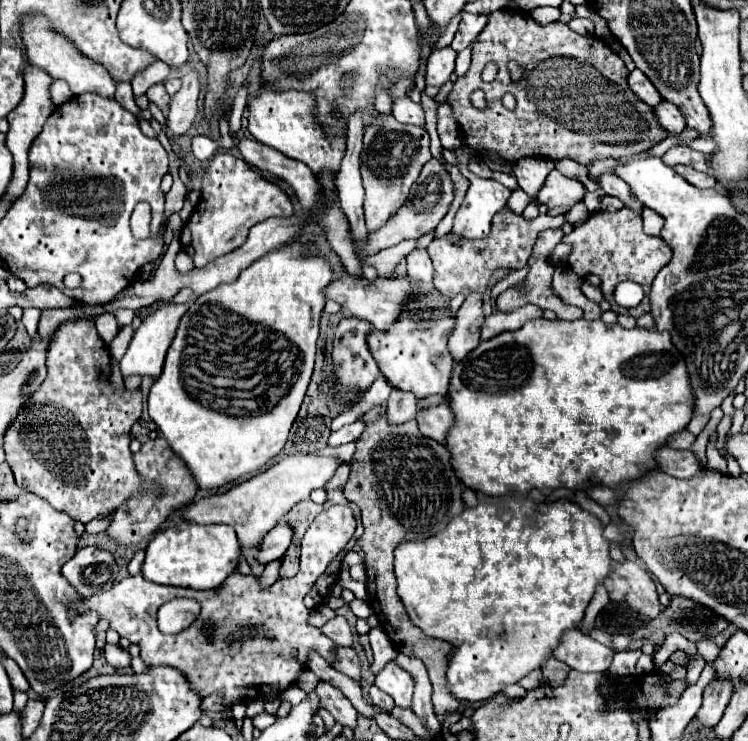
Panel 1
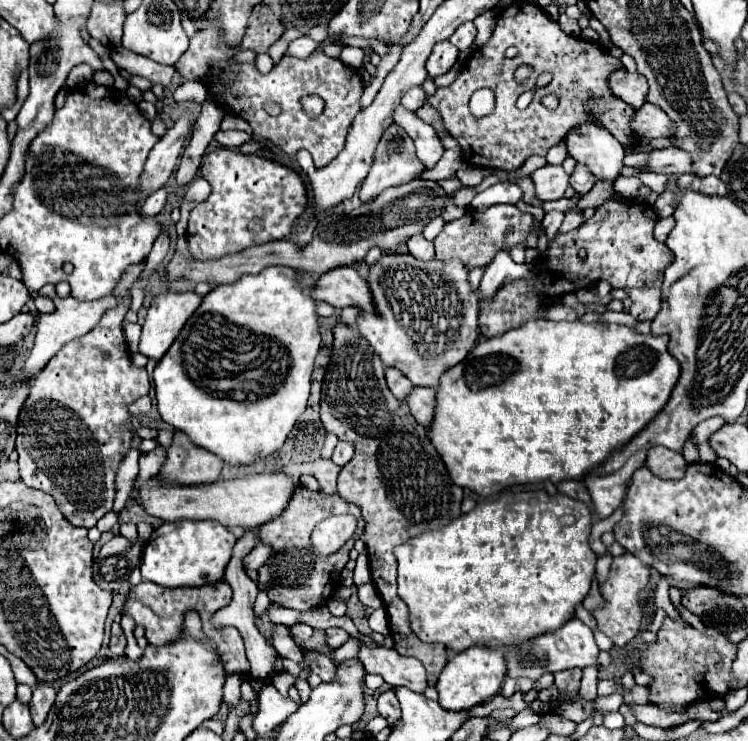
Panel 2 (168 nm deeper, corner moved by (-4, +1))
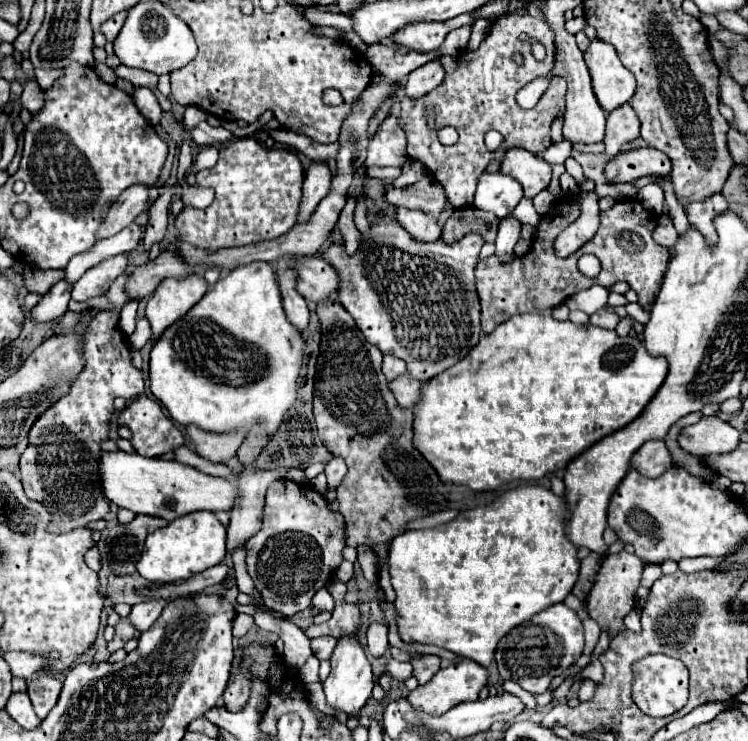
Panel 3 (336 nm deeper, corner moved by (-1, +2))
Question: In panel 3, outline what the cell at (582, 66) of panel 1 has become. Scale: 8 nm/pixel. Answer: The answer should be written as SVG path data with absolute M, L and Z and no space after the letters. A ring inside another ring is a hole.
M508 13L494 19L490 33L476 51L464 51L458 57L458 69L446 75L442 85L426 93L422 99L402 97L400 117L408 137L408 155L426 165L432 177L442 183L448 201L456 209L472 205L478 177L486 171L492 159L502 161L506 151L512 147L522 147L536 155L552 145L552 141L548 139L550 125L558 115L564 113L566 95L566 81L562 77L550 77L554 67L554 53L554 31L542 17L532 17L528 13ZM520 35L530 35L542 41L542 45L546 47L546 59L536 61L532 57L530 45L526 41L520 41ZM514 51L520 51L524 55L524 65L516 65L512 61ZM538 77L550 77L550 85L534 109L522 109L516 101L516 93ZM428 111L434 113L434 129L430 129L426 123ZM442 127L454 127L458 131L460 137L454 145L440 145L436 131ZM488 129L496 129L504 135L502 147L494 153L486 151L484 147L484 135Z

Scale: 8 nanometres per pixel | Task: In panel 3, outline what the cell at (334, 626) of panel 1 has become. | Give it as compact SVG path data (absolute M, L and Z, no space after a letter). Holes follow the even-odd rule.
M322 635L322 637L316 637L312 639L312 651L318 659L330 659L330 653L334 651L336 647L336 639L330 637L330 635Z

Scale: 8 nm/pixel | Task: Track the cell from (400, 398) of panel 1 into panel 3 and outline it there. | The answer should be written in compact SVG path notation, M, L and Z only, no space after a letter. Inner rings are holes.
M386 355L386 357L384 357L384 365L382 365L382 369L384 369L386 379L388 379L388 381L392 381L392 379L402 377L402 375L406 373L406 363L404 363L402 359L398 359L398 357Z

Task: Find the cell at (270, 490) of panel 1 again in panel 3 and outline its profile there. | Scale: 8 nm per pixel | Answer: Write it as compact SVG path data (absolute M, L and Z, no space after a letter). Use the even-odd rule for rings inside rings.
M102 453L100 459L100 475L102 475L102 491L106 499L116 503L118 507L130 509L134 513L154 515L166 519L168 523L176 517L208 509L212 513L230 511L240 495L236 483L206 475L190 465L182 465L178 461L164 461L160 457L142 457L138 453Z

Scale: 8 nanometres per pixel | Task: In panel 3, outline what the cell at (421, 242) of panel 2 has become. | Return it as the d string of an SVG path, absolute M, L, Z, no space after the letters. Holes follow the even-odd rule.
M398 207L396 209L398 215L398 223L416 237L416 241L436 241L440 239L440 227L436 223L436 219L426 217L422 211L414 211L414 209L406 209L406 207Z

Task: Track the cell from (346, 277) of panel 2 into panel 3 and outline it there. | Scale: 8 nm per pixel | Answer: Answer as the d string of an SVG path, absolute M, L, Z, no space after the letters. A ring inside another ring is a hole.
M302 257L298 261L296 289L306 301L320 303L334 299L340 289L338 271L322 257Z

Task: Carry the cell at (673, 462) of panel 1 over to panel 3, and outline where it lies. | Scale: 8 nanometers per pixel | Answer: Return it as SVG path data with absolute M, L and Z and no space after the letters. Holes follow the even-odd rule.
M646 441L632 457L632 469L638 469L646 477L660 477L670 467L674 467L674 463L664 441Z

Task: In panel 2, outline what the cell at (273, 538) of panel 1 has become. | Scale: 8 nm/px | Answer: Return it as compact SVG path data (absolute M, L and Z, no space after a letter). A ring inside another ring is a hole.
M257 544L257 546L243 558L243 566L245 566L245 570L259 570L259 568L265 564L265 560L269 558L269 554L271 554L269 546L265 546L265 544Z

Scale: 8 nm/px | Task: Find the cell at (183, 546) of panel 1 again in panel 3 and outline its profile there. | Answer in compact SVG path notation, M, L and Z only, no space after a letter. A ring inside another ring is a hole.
M196 511L178 517L170 525L150 533L146 537L146 545L136 569L146 581L154 583L180 581L218 565L226 555L224 543L226 543L226 527L216 519L216 515L212 511Z

